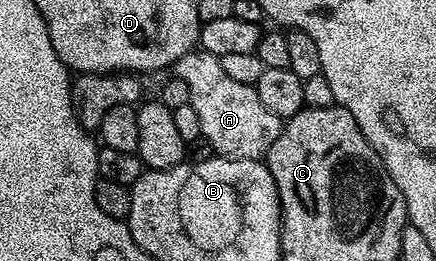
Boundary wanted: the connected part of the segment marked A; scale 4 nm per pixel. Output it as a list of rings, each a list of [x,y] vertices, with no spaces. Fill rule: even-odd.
[[[203,50],[187,52],[174,66],[174,74],[190,86],[188,102],[194,106],[194,110],[198,114],[198,123],[202,126],[200,135],[210,142],[217,157],[230,160],[260,160],[267,157],[270,146],[274,146],[274,138],[278,138],[282,121],[274,114],[270,114],[270,110],[266,110],[262,98],[258,98],[253,85],[243,84],[236,81],[235,78],[229,78],[226,70],[222,70],[220,57],[211,56],[210,53]]]

